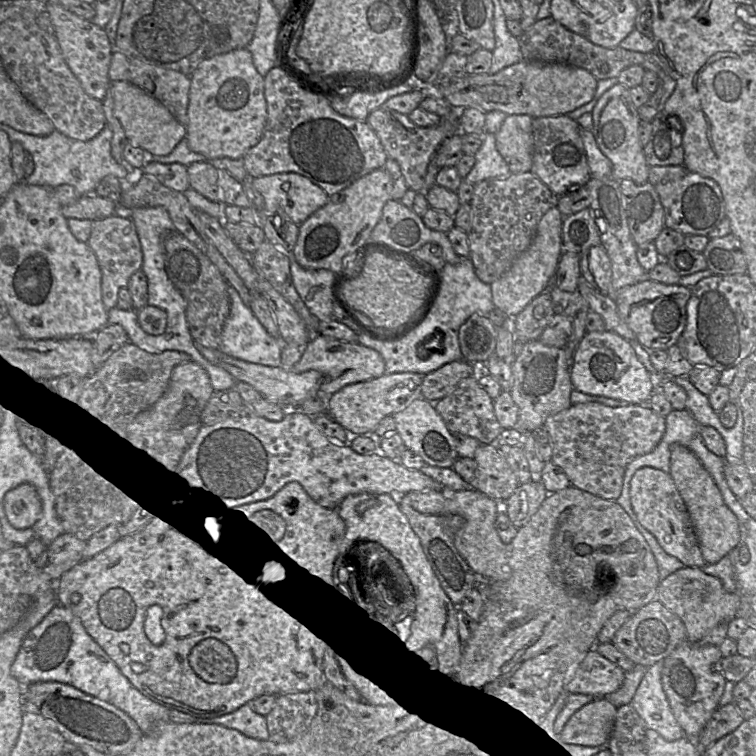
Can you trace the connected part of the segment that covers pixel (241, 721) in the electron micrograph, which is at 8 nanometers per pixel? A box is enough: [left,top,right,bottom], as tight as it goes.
[202,703,270,740]

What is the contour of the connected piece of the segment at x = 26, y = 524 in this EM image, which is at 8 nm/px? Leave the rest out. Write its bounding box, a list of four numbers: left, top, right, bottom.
[4,484,42,528]

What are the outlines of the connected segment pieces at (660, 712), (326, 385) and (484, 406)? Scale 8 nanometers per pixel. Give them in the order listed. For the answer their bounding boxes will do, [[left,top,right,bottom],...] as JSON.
[[629,661,684,741],[290,334,386,397],[434,377,502,444]]

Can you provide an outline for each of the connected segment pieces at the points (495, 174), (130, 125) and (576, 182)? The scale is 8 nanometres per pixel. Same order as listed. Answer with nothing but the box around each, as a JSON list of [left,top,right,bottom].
[[464,133,512,185],[111,81,187,156],[530,114,591,197]]

